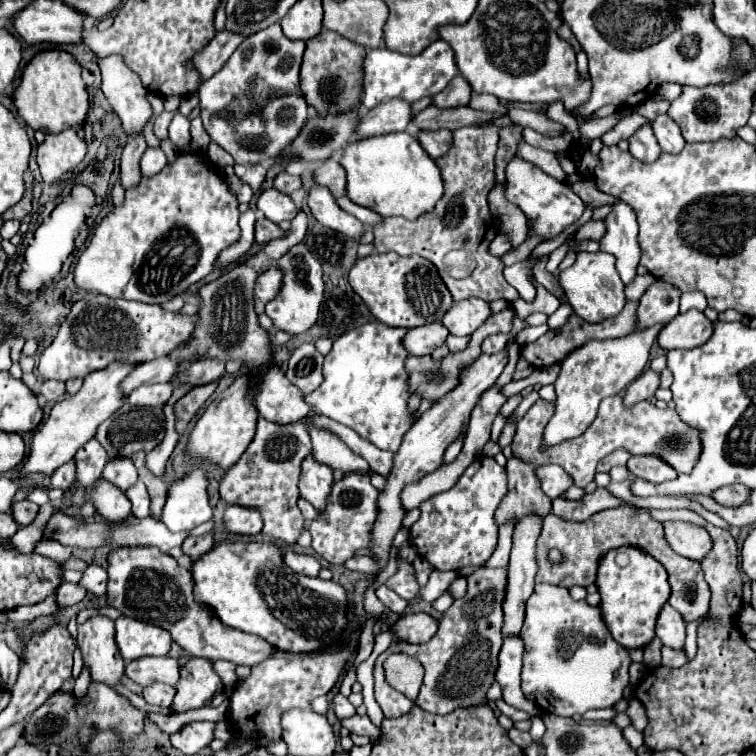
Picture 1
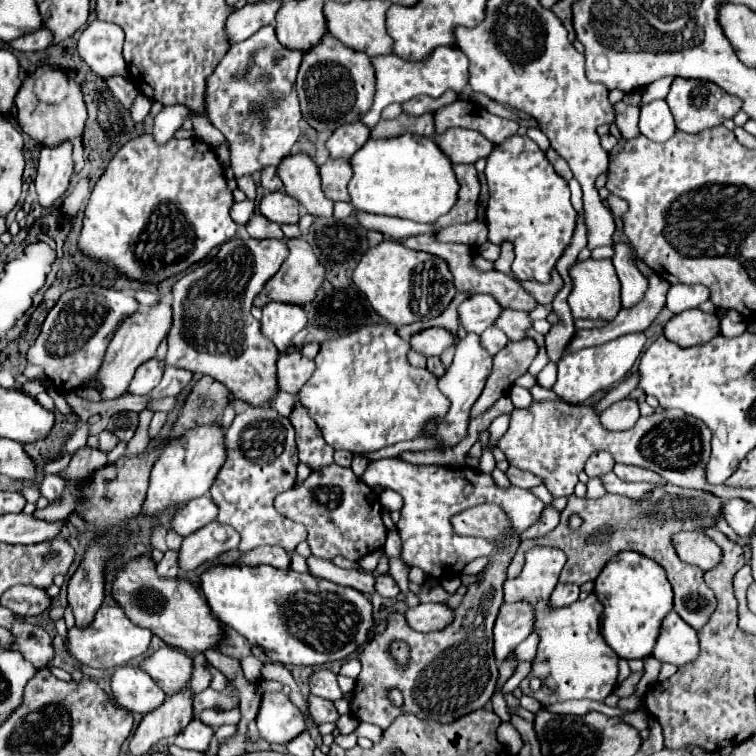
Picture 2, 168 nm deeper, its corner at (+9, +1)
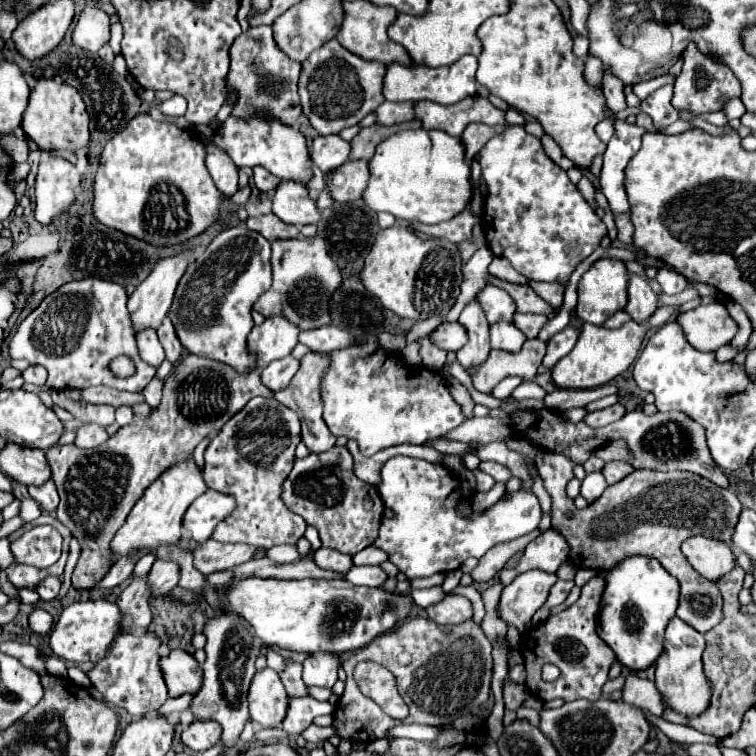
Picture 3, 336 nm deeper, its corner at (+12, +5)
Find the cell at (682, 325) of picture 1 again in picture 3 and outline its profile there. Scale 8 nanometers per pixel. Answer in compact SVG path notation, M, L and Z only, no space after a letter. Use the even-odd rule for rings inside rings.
M722 302L682 312L678 314L678 322L686 334L686 340L696 350L704 352L716 352L720 346L730 344L738 332L738 324Z

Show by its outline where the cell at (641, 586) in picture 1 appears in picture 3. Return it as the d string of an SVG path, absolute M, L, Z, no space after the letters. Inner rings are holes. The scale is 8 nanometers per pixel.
M630 556L628 560L614 566L610 572L602 574L606 578L606 590L602 596L602 612L600 612L600 638L614 650L618 662L630 670L646 670L650 668L658 656L664 652L664 630L668 622L676 616L680 586L674 576L670 576L662 564L648 556Z

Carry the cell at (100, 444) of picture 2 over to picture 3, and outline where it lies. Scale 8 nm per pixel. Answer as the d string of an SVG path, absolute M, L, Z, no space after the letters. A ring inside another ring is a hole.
M52 392L52 400L54 400L56 406L66 408L82 424L102 424L102 426L108 426L108 424L114 422L114 406L90 404L90 402L84 402L84 400L72 400L64 392Z

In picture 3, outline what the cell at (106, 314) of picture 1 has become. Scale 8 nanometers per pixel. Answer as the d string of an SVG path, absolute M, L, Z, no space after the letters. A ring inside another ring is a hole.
M92 276L68 282L48 294L16 328L16 334L8 344L10 358L24 358L32 366L44 366L48 370L48 386L54 390L82 390L102 384L118 390L142 392L154 378L156 368L148 366L138 356L127 301L124 288L110 280L96 280ZM120 355L132 358L136 366L136 372L130 378L118 378L110 372L110 360Z

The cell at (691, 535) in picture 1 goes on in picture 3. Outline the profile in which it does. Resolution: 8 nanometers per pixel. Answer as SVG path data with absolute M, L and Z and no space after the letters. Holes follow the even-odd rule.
M692 536L682 544L682 554L698 574L712 582L720 580L720 576L736 568L736 560L730 546L714 538Z

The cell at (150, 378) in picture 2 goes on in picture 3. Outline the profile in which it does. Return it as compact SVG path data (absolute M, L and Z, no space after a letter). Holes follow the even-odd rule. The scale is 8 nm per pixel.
M146 328L144 332L136 334L136 342L138 342L138 350L144 362L148 362L150 366L160 366L164 360L164 348L156 336L156 330Z

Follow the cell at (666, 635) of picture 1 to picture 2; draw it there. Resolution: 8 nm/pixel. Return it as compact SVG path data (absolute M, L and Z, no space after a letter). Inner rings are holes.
M671 610L661 624L659 640L655 642L653 656L659 662L671 662L675 666L683 666L687 662L693 662L699 652L699 640L697 632L683 620L679 620L679 614Z

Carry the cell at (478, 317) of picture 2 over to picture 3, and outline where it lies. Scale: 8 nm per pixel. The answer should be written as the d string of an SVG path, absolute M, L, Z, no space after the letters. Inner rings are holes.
M488 284L486 288L482 288L478 294L476 294L478 302L482 304L482 310L488 318L490 324L498 322L498 320L512 320L514 312L516 312L516 306L514 306L514 300L510 298L510 294L498 286L492 286Z

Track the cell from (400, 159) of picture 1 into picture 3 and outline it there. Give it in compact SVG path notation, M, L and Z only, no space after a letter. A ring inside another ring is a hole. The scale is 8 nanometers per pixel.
M406 130L386 138L378 144L374 158L370 160L370 182L364 190L362 198L374 212L390 212L396 218L416 220L422 224L438 224L444 220L452 220L460 212L464 212L472 200L472 182L470 182L470 162L466 160L464 144L460 138L448 136L446 132L428 132Z

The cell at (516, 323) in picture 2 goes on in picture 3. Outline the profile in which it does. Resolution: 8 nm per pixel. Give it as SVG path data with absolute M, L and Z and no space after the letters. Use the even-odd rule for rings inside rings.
M516 312L514 314L514 324L526 332L526 336L530 338L536 338L538 332L542 330L542 326L548 322L548 316L538 316L538 314L520 314Z

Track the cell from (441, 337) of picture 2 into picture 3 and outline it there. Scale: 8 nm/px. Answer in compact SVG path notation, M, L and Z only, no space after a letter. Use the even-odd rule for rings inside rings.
M452 322L452 324L440 324L434 332L432 332L432 342L442 348L442 350L460 350L466 342L468 342L468 334L464 332L464 326L460 322Z

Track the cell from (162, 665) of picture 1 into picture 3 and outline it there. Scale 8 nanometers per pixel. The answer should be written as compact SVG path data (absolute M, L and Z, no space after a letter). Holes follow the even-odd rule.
M172 650L160 660L160 668L168 686L168 694L178 698L182 694L196 694L200 690L202 668L196 658L184 650Z

